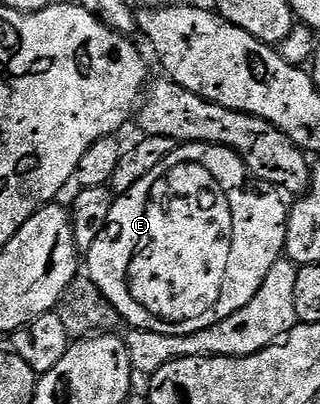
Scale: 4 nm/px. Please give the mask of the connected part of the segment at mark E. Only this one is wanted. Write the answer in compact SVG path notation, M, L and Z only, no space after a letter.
M180 144L169 156L162 158L162 162L158 162L158 166L154 166L154 170L150 170L150 174L142 178L142 182L135 184L129 192L117 195L113 199L106 226L102 234L98 234L94 246L90 246L90 250L86 253L86 275L113 304L121 321L125 325L128 323L129 329L141 328L167 336L189 336L230 318L230 314L242 310L242 306L249 304L254 294L258 294L266 274L270 274L270 266L274 266L274 262L282 258L288 233L290 208L287 203L284 205L285 197L272 185L263 182L252 185L248 184L248 180L250 181L250 173L244 167L244 159L236 152L220 144Z

